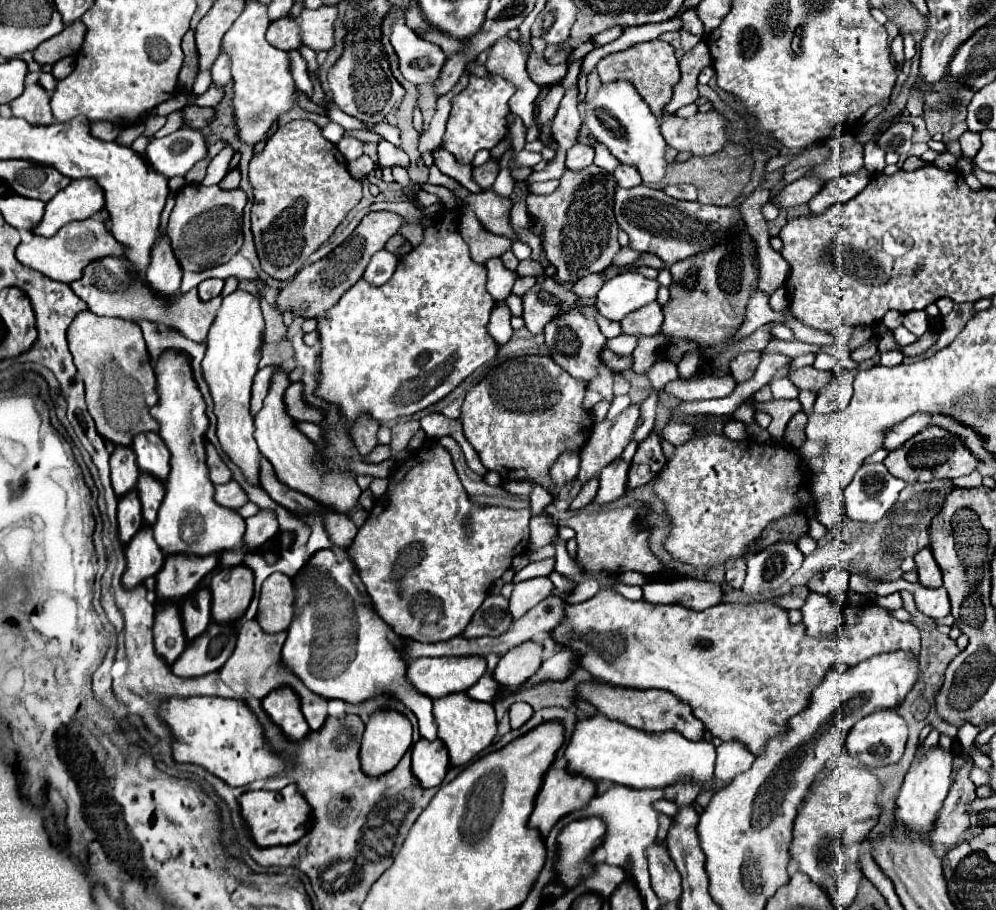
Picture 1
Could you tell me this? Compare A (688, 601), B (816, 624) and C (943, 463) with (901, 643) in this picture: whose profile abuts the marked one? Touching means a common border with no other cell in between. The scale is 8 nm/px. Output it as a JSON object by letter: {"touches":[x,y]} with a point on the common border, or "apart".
{"A":{"touches":[679,605]},"B":{"touches":[815,637]},"C":"apart"}

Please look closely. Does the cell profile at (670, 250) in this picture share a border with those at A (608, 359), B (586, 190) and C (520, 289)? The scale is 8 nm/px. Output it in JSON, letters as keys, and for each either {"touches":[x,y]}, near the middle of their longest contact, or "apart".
{"A":"apart","B":{"touches":[613,210]},"C":"apart"}

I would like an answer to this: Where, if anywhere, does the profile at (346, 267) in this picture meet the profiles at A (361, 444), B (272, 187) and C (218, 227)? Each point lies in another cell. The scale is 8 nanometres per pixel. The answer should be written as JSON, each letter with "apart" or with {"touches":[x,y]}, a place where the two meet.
{"A":"apart","B":{"touches":[299,270]},"C":"apart"}

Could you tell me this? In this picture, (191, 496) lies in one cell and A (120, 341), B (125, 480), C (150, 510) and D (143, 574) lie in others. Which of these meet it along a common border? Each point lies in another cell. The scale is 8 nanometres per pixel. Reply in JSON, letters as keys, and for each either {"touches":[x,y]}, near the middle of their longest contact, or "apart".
{"A":{"touches":[158,398]},"B":"apart","C":{"touches":[160,505]},"D":{"touches":[156,543]}}

